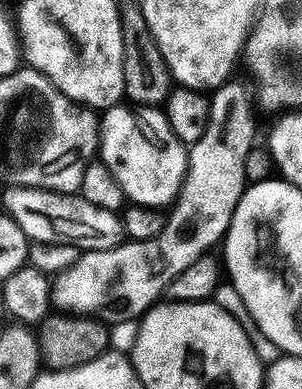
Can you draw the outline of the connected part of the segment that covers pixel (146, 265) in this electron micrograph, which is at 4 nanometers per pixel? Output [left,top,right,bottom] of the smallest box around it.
[50,83,256,327]

